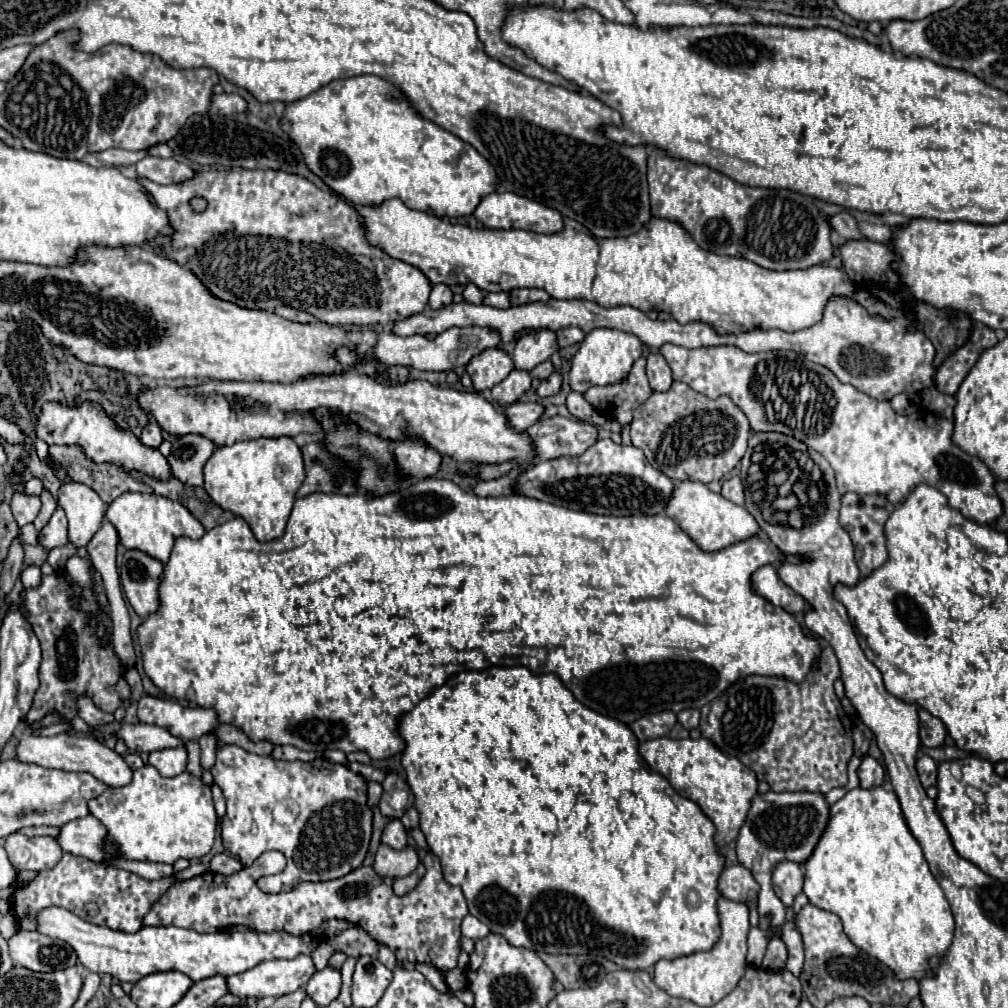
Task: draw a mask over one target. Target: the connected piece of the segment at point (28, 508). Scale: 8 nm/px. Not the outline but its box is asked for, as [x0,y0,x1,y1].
[10,494,42,528]

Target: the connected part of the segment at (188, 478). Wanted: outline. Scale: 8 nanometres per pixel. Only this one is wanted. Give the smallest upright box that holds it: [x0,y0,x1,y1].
[168,436,214,486]

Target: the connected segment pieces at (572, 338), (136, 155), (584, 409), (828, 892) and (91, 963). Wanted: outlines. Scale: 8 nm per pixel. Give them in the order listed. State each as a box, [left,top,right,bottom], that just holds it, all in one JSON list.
[[556,326,586,348],[96,148,146,166],[566,392,594,420],[802,786,954,978],[38,908,316,982]]

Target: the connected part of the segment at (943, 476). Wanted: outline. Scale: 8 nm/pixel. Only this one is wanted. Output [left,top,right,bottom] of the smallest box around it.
[660,344,1002,524]

